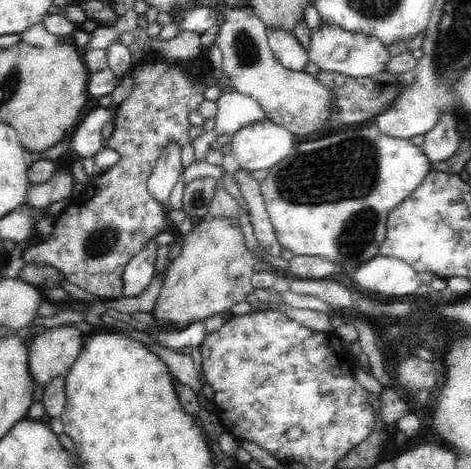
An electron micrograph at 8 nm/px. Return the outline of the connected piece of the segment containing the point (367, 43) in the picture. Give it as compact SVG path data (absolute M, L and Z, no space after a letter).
M321 24L311 31L308 59L320 70L341 73L353 78L367 78L382 73L391 59L384 42L372 33L341 29L340 25Z

